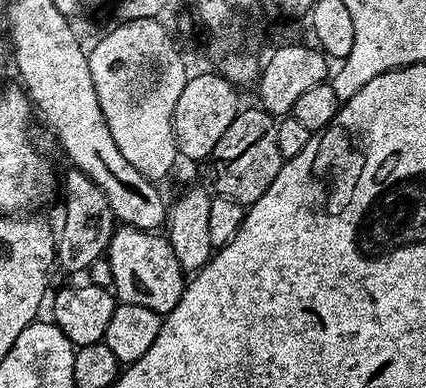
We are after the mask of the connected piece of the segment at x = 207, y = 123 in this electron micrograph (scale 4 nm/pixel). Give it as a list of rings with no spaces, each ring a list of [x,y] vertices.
[[[214,70],[191,75],[186,81],[180,98],[176,98],[174,111],[174,141],[179,157],[190,160],[206,160],[212,154],[216,142],[220,142],[224,130],[232,126],[232,118],[240,110],[238,104],[239,89]]]

